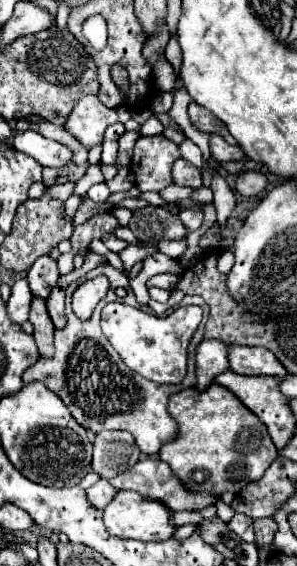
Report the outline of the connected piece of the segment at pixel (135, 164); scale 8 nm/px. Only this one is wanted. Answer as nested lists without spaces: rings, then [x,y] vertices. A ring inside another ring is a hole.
[[[164,134],[150,138],[142,136],[136,142],[130,164],[136,176],[136,186],[142,192],[160,192],[172,184],[172,164],[180,156],[178,144],[168,140]]]

